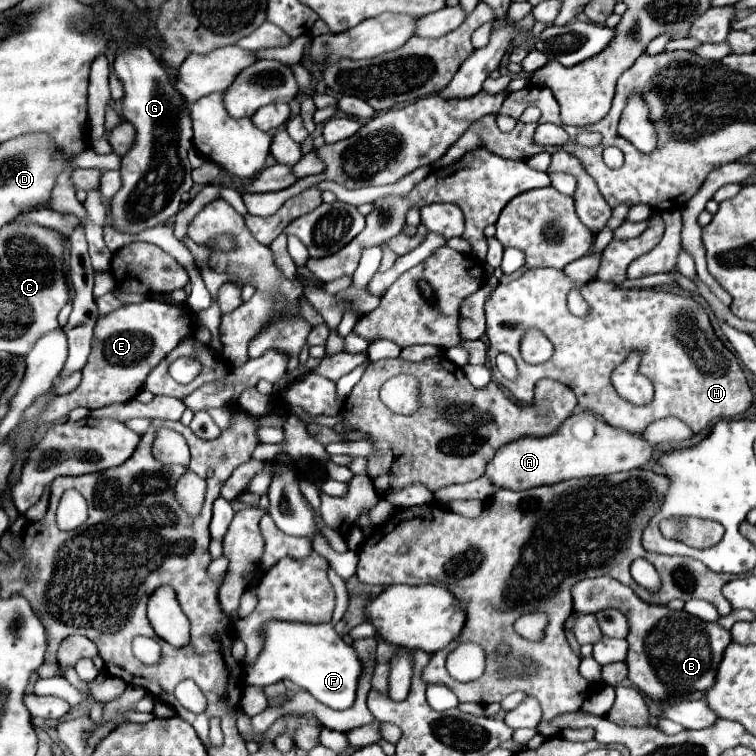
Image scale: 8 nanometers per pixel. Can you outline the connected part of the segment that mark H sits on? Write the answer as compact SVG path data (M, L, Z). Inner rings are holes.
M528 269L522 277L510 281L510 283L500 283L494 293L490 295L490 301L486 303L486 323L488 323L488 357L496 359L498 353L508 353L514 357L520 377L516 381L508 381L496 367L496 363L490 363L492 377L496 383L504 385L518 401L524 403L534 403L534 385L538 379L550 377L566 387L574 389L574 395L578 399L578 405L586 411L592 411L594 415L600 415L608 425L630 429L630 431L644 431L650 423L666 417L678 417L686 421L694 433L704 431L712 421L716 419L728 419L734 415L740 415L752 407L754 395L746 383L746 375L742 367L738 365L736 355L716 337L706 307L692 295L686 293L672 293L672 291L662 291L662 289L622 289L618 285L592 279L584 285L580 285L580 293L590 305L590 313L586 317L574 317L568 307L566 307L566 295L570 289L578 287L568 275L564 275L558 269ZM538 329L542 331L552 343L554 343L554 355L542 365L530 365L522 359L520 355L520 341L526 335L526 331ZM639 351L641 361L639 371L646 375L652 385L654 385L654 399L646 405L634 405L626 399L622 399L610 377L614 369L624 363L624 359L632 353Z

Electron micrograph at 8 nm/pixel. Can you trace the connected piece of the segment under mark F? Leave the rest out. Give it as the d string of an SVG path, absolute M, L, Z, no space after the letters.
M332 569L328 571L328 578L332 583L336 605L330 623L322 625L302 625L302 623L286 623L286 621L270 621L266 623L264 635L264 651L256 659L254 665L246 669L246 683L248 685L272 685L282 679L290 679L298 687L306 689L314 695L320 703L332 709L348 709L356 699L356 689L360 675L364 673L364 663L360 661L356 649L334 631L334 623L340 621L346 613L349 596L346 583Z

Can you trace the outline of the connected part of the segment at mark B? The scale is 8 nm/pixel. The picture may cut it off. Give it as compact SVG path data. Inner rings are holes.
M594 577L578 581L572 587L572 605L578 613L596 613L614 607L626 613L630 621L628 639L628 679L652 699L682 695L714 685L714 673L724 649L730 645L730 631L718 623L706 623L686 611L670 611L668 605L642 601L630 587L612 577Z

